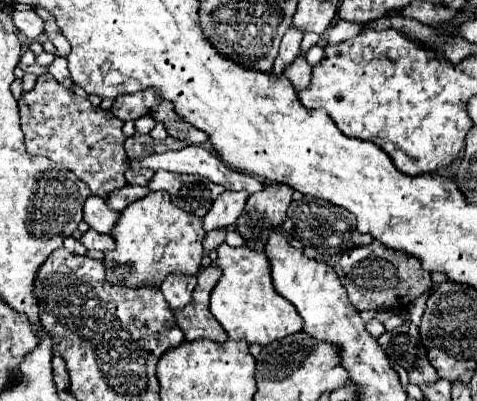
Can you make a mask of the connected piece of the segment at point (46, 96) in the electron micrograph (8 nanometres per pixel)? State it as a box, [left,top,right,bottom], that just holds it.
[19,74,127,198]

